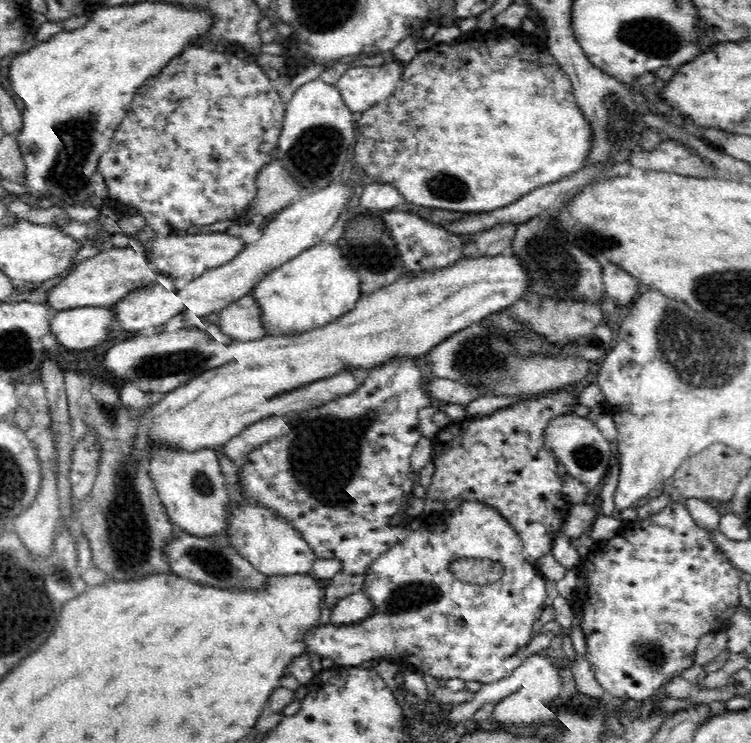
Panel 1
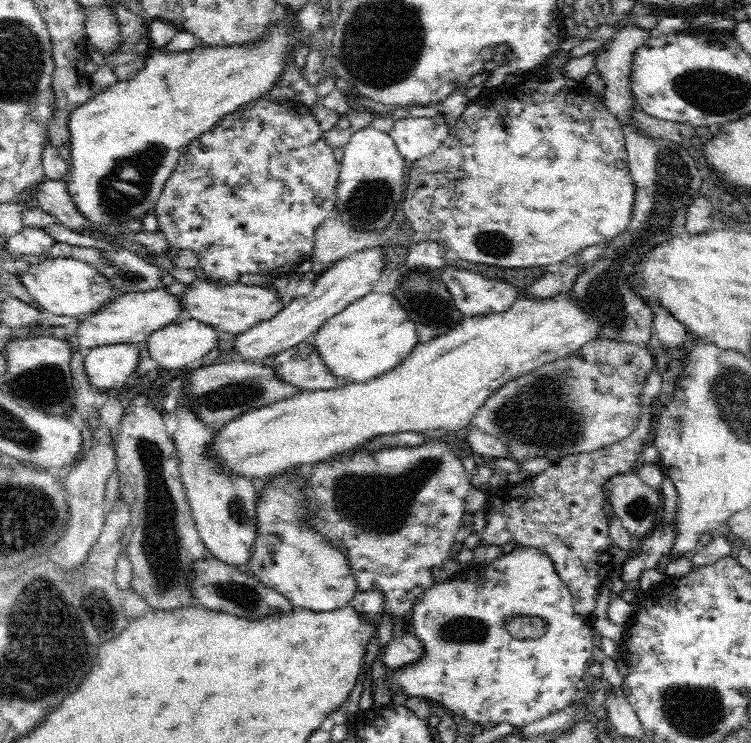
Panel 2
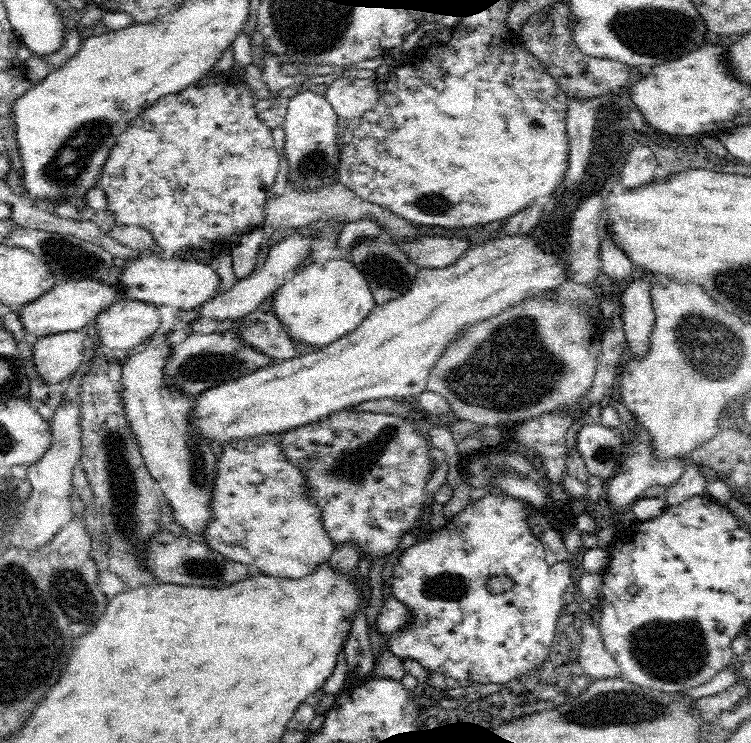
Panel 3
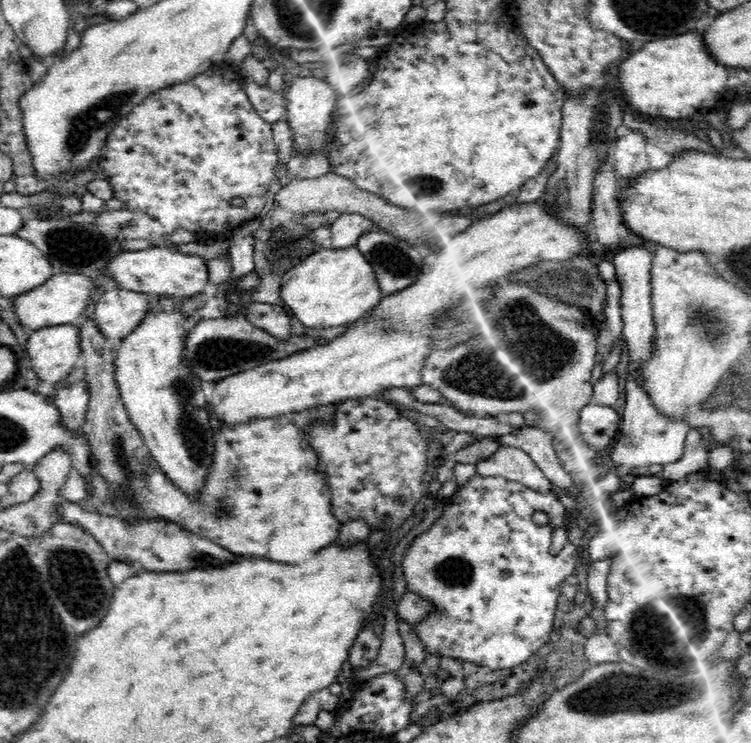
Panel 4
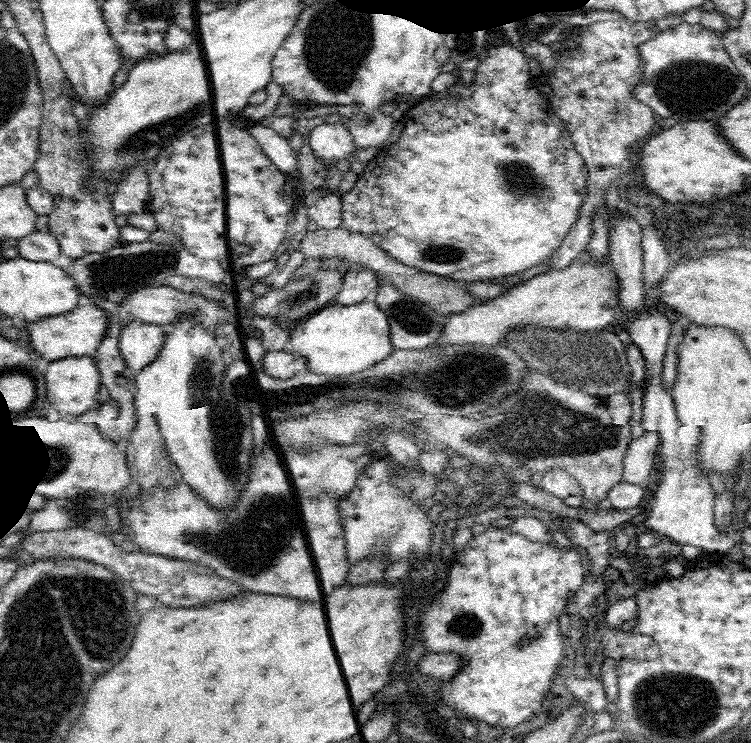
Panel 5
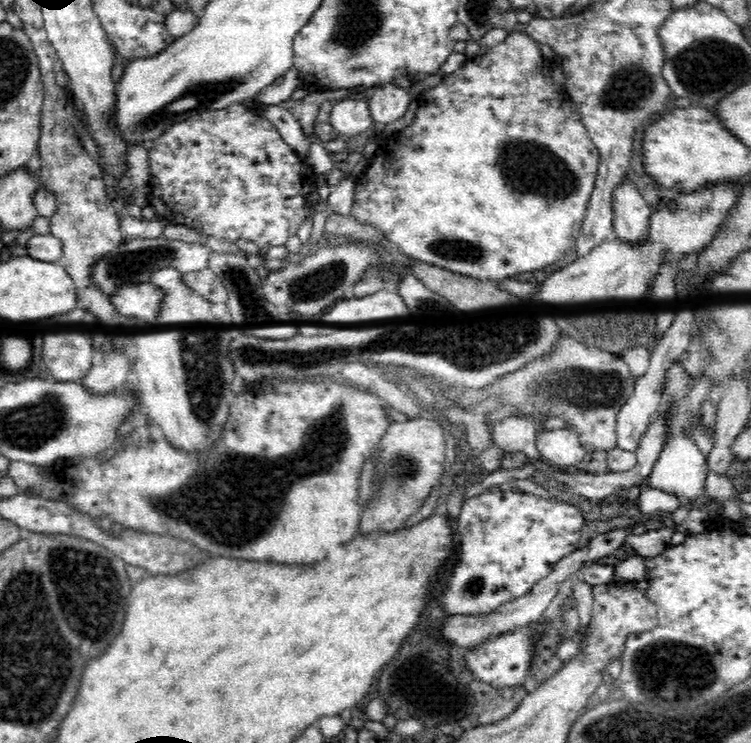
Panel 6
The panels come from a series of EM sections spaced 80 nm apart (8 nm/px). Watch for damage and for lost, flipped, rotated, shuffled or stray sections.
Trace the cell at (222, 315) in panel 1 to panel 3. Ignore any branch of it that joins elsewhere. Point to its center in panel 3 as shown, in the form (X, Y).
(261, 330)

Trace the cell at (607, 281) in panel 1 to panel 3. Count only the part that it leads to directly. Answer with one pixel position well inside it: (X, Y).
(613, 261)

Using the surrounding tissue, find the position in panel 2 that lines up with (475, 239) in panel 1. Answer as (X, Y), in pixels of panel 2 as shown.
(528, 291)

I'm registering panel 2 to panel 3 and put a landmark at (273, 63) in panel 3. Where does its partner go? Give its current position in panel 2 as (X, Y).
(339, 94)

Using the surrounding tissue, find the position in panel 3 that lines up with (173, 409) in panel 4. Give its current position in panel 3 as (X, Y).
(170, 419)

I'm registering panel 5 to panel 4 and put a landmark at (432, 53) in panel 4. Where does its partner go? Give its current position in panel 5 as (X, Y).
(461, 120)

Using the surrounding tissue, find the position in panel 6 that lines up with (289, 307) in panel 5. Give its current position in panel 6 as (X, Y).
(309, 291)

